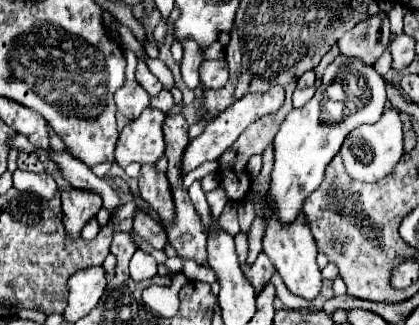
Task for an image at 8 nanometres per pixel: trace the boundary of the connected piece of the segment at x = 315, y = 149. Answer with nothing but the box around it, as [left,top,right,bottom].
[270,60,386,222]

